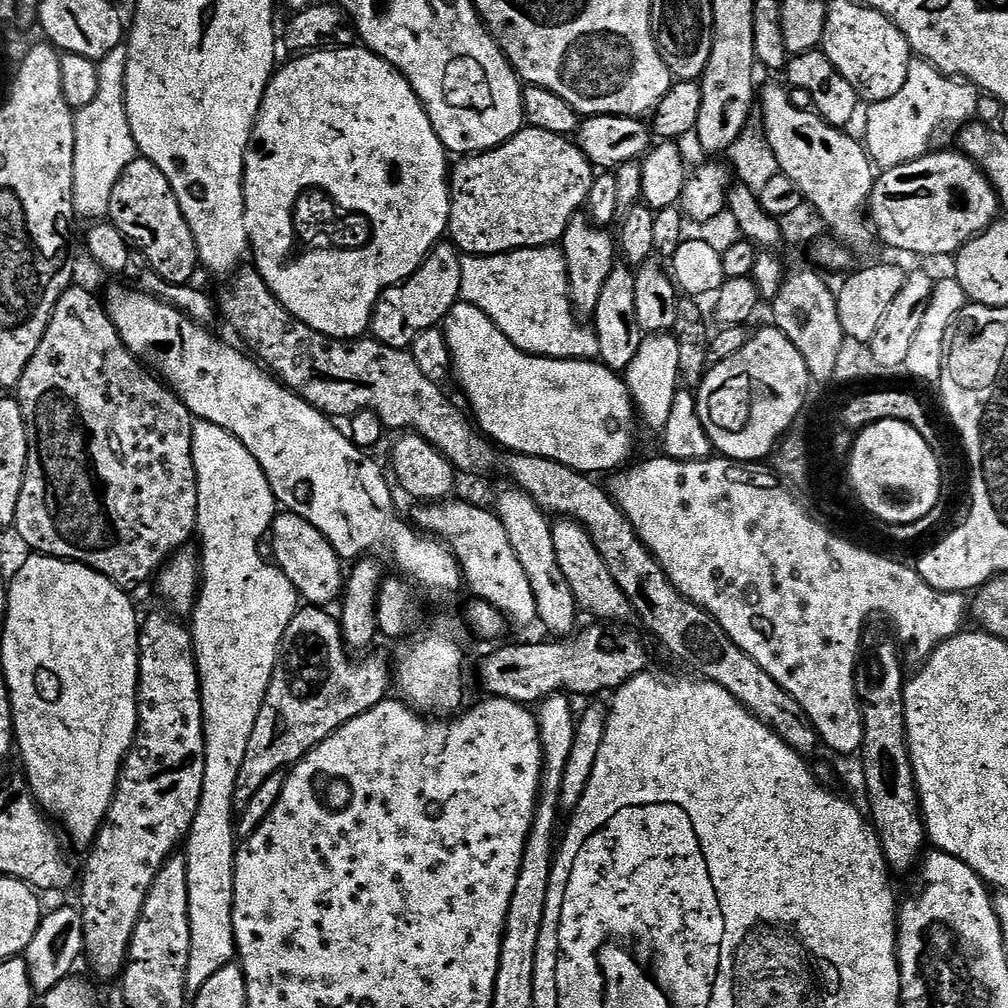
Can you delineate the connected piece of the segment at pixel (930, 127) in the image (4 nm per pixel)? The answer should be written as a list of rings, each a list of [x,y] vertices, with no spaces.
[[[913,59],[906,74],[906,82],[894,98],[875,101],[864,124],[862,143],[871,159],[881,169],[902,166],[919,156],[928,155],[933,147],[932,139],[939,128],[947,124],[963,126],[973,119],[976,107],[982,99],[976,85],[960,78],[945,76],[927,60]]]

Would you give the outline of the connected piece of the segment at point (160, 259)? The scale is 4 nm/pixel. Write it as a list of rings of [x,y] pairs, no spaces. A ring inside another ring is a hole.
[[[137,158],[122,170],[122,178],[110,194],[110,210],[107,219],[121,232],[128,244],[148,259],[155,275],[168,284],[185,284],[198,269],[198,257],[194,234],[178,206],[178,198],[162,170],[154,162]]]

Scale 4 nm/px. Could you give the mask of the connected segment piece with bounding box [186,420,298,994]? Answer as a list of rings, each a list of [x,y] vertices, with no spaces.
[[[201,420],[193,423],[192,430],[193,464],[194,470],[197,472],[198,490],[195,531],[198,533],[198,538],[200,536],[201,542],[204,543],[204,556],[202,552],[202,583],[196,598],[196,606],[190,613],[190,619],[192,619],[190,631],[196,658],[196,672],[200,676],[200,701],[202,702],[202,714],[204,715],[204,749],[206,750],[206,774],[202,778],[202,798],[198,802],[198,814],[194,818],[186,837],[186,849],[188,848],[188,852],[186,851],[188,893],[190,894],[190,962],[186,970],[186,986],[189,993],[195,994],[198,990],[202,990],[202,986],[206,986],[206,981],[210,977],[218,974],[218,970],[222,970],[227,964],[233,963],[236,956],[234,922],[231,914],[232,903],[234,902],[234,874],[232,870],[238,851],[238,840],[234,835],[234,813],[237,811],[236,803],[234,802],[234,786],[238,782],[238,770],[242,770],[242,758],[246,758],[246,746],[250,742],[250,733],[254,731],[254,722],[258,722],[258,710],[262,710],[264,699],[266,698],[266,690],[270,686],[270,678],[276,668],[276,660],[280,657],[280,643],[286,634],[286,626],[290,626],[290,622],[296,613],[298,597],[296,588],[290,582],[290,578],[286,578],[286,574],[282,574],[282,570],[277,568],[275,563],[269,562],[266,556],[266,561],[264,561],[264,556],[260,553],[260,539],[263,536],[265,539],[266,533],[272,527],[273,520],[278,515],[276,496],[272,492],[272,487],[262,470],[262,466],[258,466],[254,454],[250,454],[250,450],[246,450],[246,446],[242,442],[238,442],[238,438],[234,434],[222,430],[222,426],[214,426],[210,422]]]

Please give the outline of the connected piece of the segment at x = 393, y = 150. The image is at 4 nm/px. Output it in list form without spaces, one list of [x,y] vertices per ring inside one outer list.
[[[363,46],[326,48],[292,58],[288,65],[277,67],[262,98],[260,113],[252,127],[252,137],[244,159],[244,217],[250,256],[266,286],[276,295],[276,301],[294,318],[306,322],[314,330],[335,340],[354,340],[363,337],[372,323],[372,311],[380,295],[391,284],[398,284],[416,273],[420,263],[432,249],[445,239],[450,218],[450,159],[444,143],[438,138],[418,94],[406,78],[390,62],[375,56]]]

